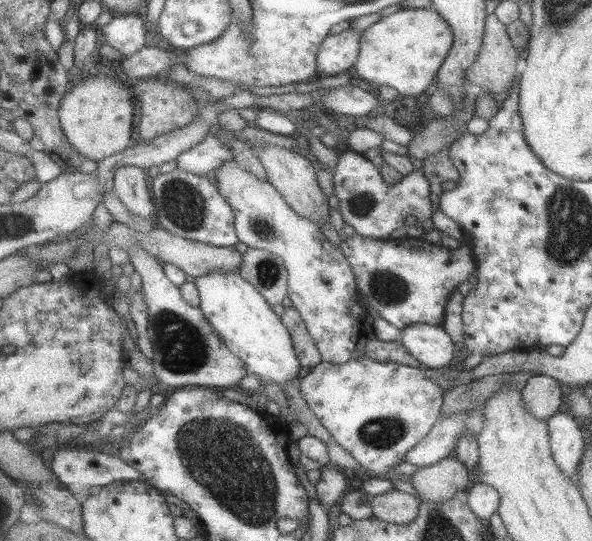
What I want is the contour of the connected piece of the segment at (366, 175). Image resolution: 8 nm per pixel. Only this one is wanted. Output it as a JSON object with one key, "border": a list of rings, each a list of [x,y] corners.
{"border":[[[344,149],[332,173],[333,194],[338,200],[338,211],[343,222],[352,226],[354,234],[377,239],[387,239],[395,228],[405,227],[406,216],[415,216],[423,222],[423,233],[435,229],[431,223],[433,205],[429,201],[429,183],[423,171],[414,168],[395,184],[384,184],[380,171],[366,160],[363,154]]]}

